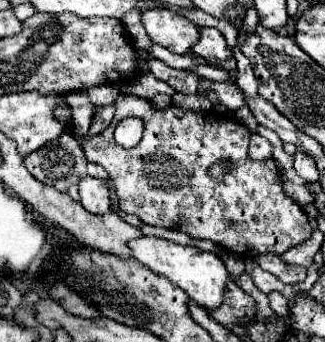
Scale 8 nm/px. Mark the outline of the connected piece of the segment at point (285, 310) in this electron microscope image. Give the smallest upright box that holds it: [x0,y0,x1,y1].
[267,291,289,316]

